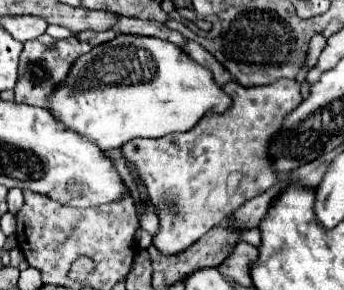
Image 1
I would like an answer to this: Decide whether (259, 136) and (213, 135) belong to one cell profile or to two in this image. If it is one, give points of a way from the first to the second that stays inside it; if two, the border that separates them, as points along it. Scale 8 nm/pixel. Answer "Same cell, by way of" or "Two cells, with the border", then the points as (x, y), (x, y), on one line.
Same cell, by way of (237, 135)

